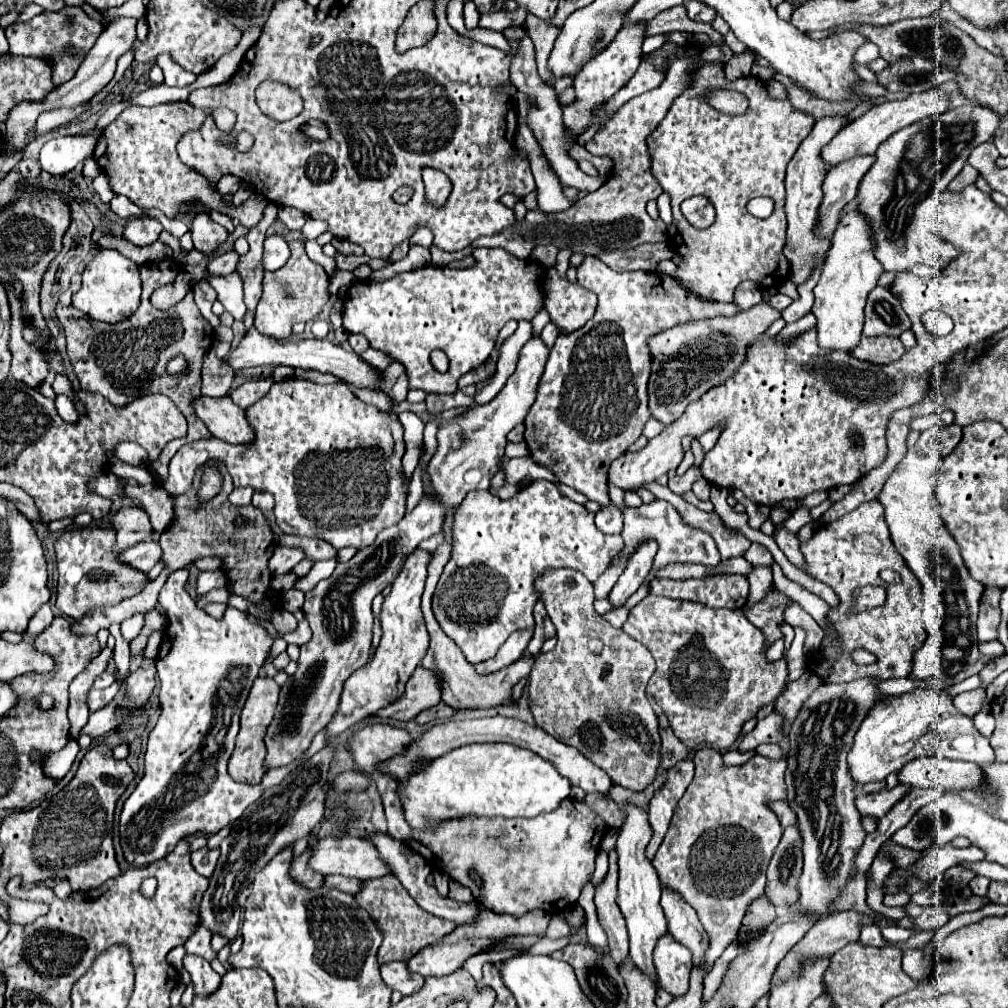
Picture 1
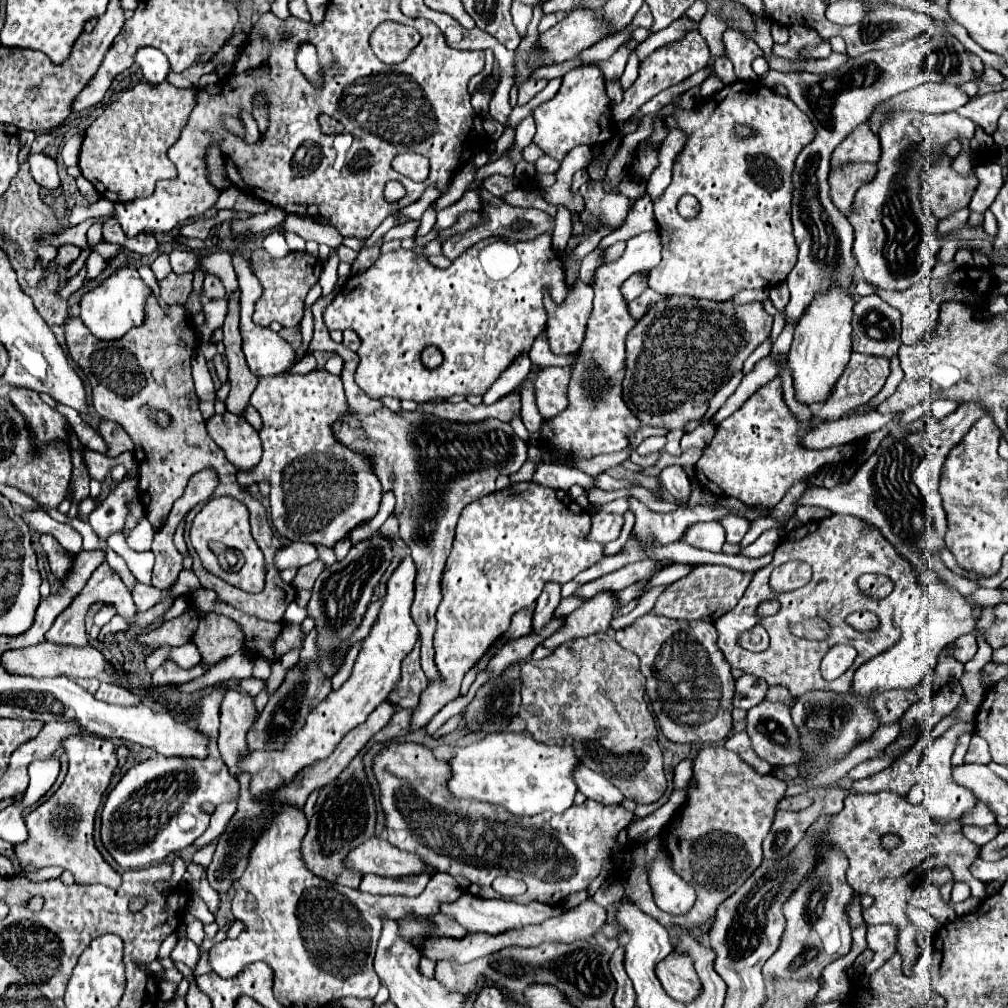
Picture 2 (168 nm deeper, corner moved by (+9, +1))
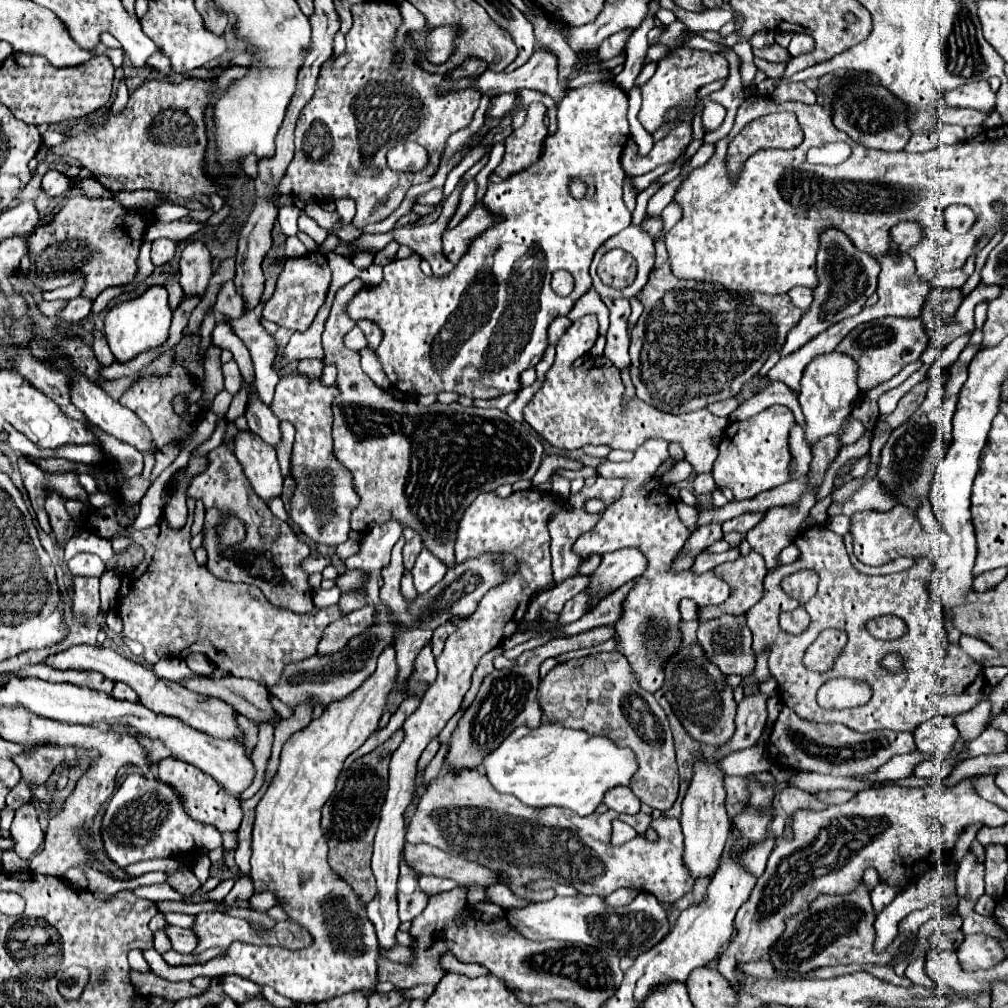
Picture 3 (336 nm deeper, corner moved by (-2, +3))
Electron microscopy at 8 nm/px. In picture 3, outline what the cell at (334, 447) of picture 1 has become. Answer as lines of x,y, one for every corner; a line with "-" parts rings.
292,371
280,377
270,407
280,421
286,419
296,427
290,459
290,473
296,489
290,499
290,519
314,543
324,545
340,545
348,539
352,509
360,505
360,497
354,491
352,473
348,473
348,469
334,455
332,403
338,395
340,389
336,383
324,385
320,379
310,379
298,371

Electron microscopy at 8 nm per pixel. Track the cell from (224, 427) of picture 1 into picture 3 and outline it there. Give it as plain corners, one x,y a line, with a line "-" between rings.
238,431
232,441
234,455
238,457
252,489
264,501
270,501
272,497
282,493
282,475
276,459
276,449
256,435
250,435
250,439
242,439
244,433
248,431

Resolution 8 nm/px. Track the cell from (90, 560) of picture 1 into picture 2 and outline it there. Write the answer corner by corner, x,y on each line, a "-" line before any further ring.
41,535
41,545
49,557
49,565
51,565
53,575
57,579
63,579
65,573
73,565
73,557
57,543
57,539
53,539
53,535

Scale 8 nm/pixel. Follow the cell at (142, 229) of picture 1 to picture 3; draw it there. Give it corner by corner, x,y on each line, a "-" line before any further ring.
156,239
152,243
152,263
154,265
164,265
168,263
176,253
176,243
170,239

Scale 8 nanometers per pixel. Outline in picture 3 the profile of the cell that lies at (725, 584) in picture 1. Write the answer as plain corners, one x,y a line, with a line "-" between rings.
756,551
748,555
722,563
712,569
716,577
730,585
730,597
712,607
698,607
698,623
718,619
722,615
744,615
762,597
762,581
768,573
764,557

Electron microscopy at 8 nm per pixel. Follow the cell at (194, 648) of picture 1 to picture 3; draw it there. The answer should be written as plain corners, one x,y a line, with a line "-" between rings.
140,775
124,779
114,797
108,801
102,821
102,837
106,853
120,867
128,867
138,861
182,857
200,847
216,849
222,845
222,833
214,825
194,821
182,805
176,789
156,777
144,779

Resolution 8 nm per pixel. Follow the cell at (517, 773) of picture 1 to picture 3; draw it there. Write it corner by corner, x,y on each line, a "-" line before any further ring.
540,725
536,729
518,727
516,731
512,731
494,751
490,751
482,759
480,767
498,793
510,793
518,797
524,805
536,809
558,805
572,809
578,815
590,815
594,813
598,803
602,803
606,789
616,785
628,785
630,777
636,771
636,757
630,749
616,747
608,737
592,737
584,731
558,725

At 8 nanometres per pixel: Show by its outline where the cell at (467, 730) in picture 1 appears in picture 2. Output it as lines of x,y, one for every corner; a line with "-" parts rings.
579,765
577,771
573,773
573,777
577,781
579,791
587,799
593,799
603,805
621,805
621,801
625,799
623,793
611,781
607,781
603,775
587,769
585,765

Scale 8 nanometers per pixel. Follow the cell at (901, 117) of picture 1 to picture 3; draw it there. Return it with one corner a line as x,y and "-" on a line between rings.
988,81
966,83
954,91
946,91
944,99
950,107
970,107
970,109
994,109
996,93
990,89

